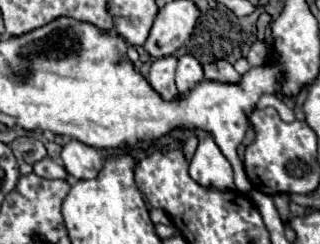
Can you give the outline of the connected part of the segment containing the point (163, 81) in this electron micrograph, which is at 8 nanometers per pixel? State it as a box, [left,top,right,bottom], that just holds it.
[149,56,179,100]

